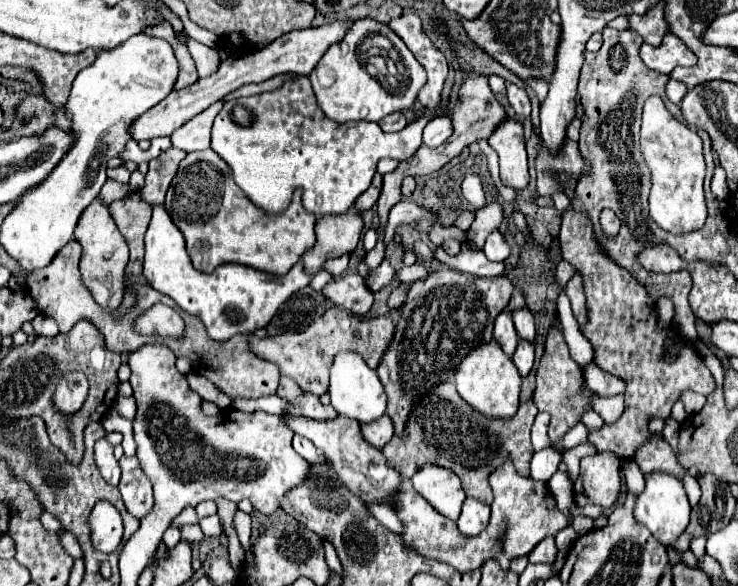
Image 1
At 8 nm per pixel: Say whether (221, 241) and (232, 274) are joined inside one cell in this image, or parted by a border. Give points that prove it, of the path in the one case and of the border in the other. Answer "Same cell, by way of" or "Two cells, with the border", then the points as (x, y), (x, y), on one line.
Two cells, with the border (183, 235), (193, 266), (202, 273), (210, 274), (216, 270), (216, 267), (223, 264), (237, 263), (253, 267), (264, 273), (271, 273), (272, 275)

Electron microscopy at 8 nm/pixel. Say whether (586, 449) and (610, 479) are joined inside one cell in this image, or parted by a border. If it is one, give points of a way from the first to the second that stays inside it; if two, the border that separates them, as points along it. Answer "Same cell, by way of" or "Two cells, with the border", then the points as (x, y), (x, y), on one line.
Two cells, with the border (573, 483), (580, 476), (580, 461), (582, 457), (595, 455), (597, 452)

